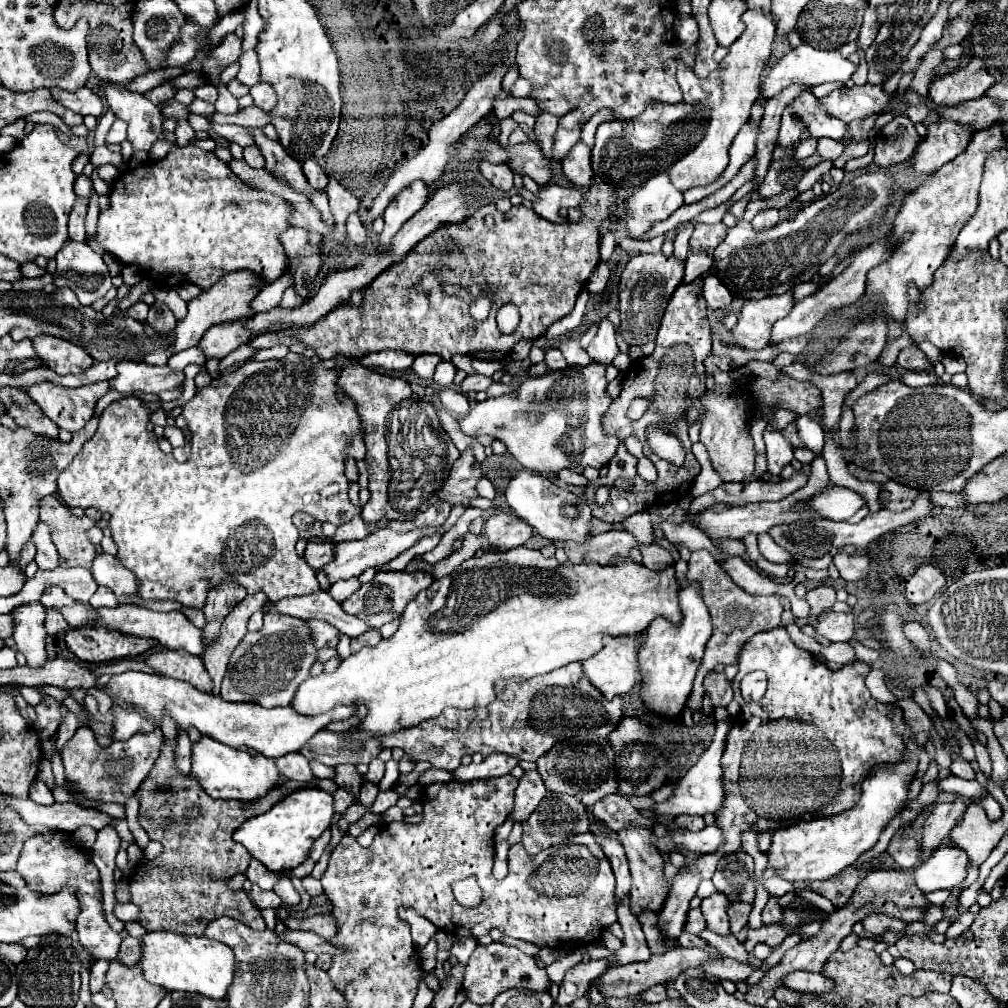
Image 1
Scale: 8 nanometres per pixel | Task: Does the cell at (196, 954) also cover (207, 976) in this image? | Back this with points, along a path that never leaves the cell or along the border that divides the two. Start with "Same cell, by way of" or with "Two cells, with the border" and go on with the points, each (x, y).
Same cell, by way of (198, 965)

